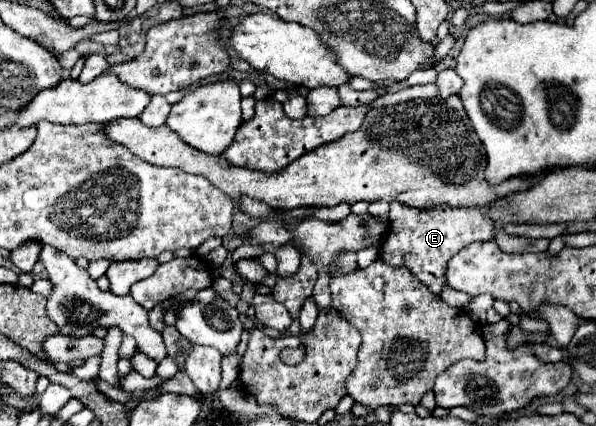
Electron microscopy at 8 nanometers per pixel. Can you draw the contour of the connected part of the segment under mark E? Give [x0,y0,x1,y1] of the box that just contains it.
[380,201,494,293]

